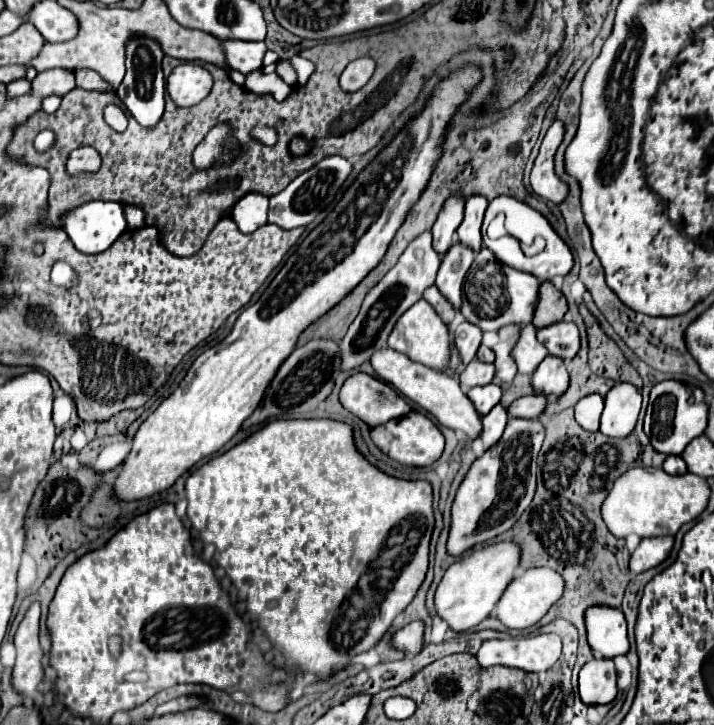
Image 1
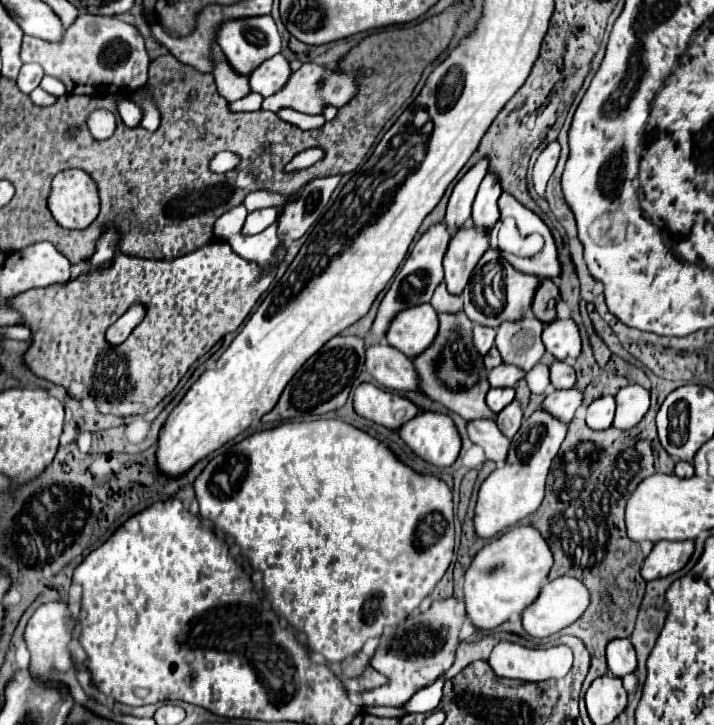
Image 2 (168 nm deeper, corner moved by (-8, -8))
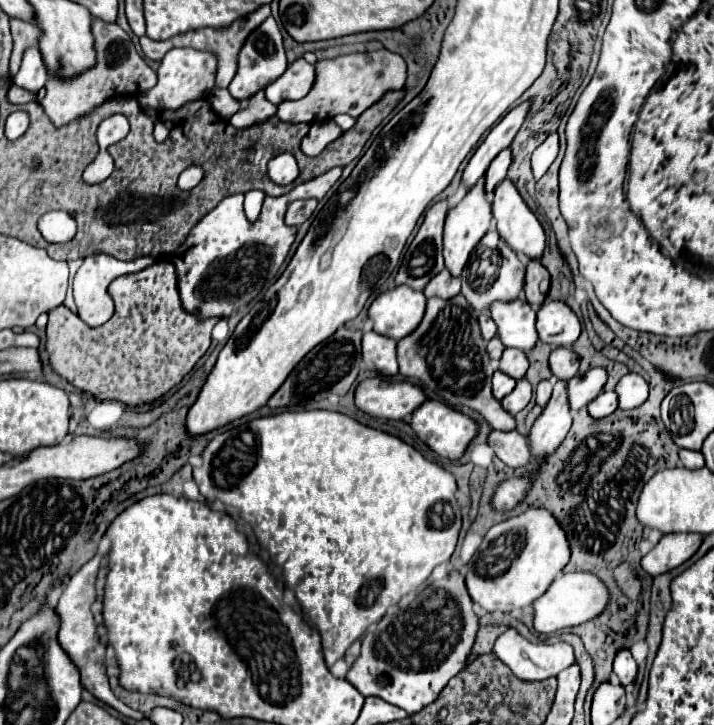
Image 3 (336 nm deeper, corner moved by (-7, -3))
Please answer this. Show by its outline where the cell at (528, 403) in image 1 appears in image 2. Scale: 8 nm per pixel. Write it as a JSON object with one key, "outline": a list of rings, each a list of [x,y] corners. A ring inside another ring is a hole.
{"outline":[[[566,389],[566,391],[552,391],[550,395],[546,395],[546,399],[542,401],[542,411],[550,413],[552,417],[556,417],[558,421],[572,421],[574,411],[580,407],[582,403],[582,393],[578,389]]]}

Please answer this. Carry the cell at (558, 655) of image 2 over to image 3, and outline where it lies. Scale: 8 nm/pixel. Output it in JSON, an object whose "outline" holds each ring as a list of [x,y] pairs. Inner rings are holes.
{"outline":[[[507,628],[497,638],[493,652],[501,658],[501,662],[505,662],[513,670],[513,674],[517,678],[523,678],[523,680],[547,680],[551,676],[557,676],[561,670],[569,668],[575,662],[571,644],[565,644],[565,642],[535,644],[535,642],[529,642],[527,638],[523,638],[515,628]]]}

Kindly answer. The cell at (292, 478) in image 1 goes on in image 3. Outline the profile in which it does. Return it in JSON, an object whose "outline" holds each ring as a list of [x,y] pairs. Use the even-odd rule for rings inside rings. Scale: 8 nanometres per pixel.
{"outline":[[[305,410],[305,412],[279,412],[273,416],[255,418],[243,426],[217,434],[201,452],[201,458],[203,464],[199,468],[193,468],[193,478],[203,498],[207,502],[221,500],[221,504],[239,508],[241,518],[245,518],[253,526],[259,544],[267,548],[271,560],[283,568],[287,586],[295,590],[295,596],[301,602],[303,610],[307,612],[307,618],[321,632],[327,666],[333,666],[339,658],[343,658],[345,650],[367,630],[369,624],[379,622],[391,604],[397,604],[405,594],[415,592],[429,578],[433,568],[441,562],[447,562],[455,550],[461,530],[461,510],[455,500],[455,490],[457,490],[455,476],[437,466],[435,462],[429,462],[421,452],[417,452],[413,446],[405,444],[397,436],[359,424],[357,420],[345,414],[331,410]]]}

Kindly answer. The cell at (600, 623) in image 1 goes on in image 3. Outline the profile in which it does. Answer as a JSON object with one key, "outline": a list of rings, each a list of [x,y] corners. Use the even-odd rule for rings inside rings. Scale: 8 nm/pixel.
{"outline":[[[629,650],[617,652],[615,664],[613,664],[613,672],[617,674],[621,686],[627,686],[627,684],[631,684],[635,680],[635,676],[637,676],[637,664],[635,664],[635,660],[633,660],[633,656],[631,656]]]}

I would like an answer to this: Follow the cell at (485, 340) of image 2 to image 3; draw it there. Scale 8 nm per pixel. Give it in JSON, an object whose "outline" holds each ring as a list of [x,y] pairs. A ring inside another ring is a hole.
{"outline":[[[481,314],[479,324],[481,324],[481,332],[483,332],[485,340],[491,340],[497,334],[497,326],[495,326],[495,322],[493,322],[493,318],[489,314]]]}

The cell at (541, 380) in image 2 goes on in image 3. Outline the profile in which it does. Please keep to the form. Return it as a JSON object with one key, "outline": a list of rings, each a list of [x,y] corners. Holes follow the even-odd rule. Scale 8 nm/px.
{"outline":[[[543,380],[543,382],[539,382],[539,386],[537,386],[537,396],[535,396],[537,406],[541,406],[541,408],[547,406],[547,402],[549,402],[549,398],[551,398],[551,390],[553,390],[551,380]]]}

